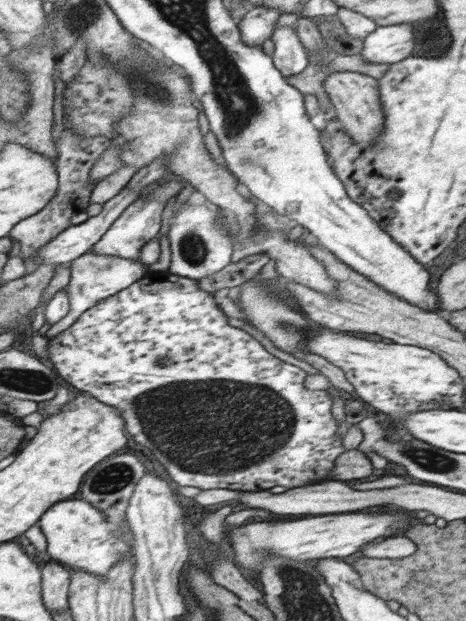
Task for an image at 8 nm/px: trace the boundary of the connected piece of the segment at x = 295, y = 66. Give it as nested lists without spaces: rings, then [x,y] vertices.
[[[293,25],[279,28],[271,37],[275,47],[272,52],[273,65],[286,78],[301,74],[303,69],[310,65],[306,48],[291,27]]]

